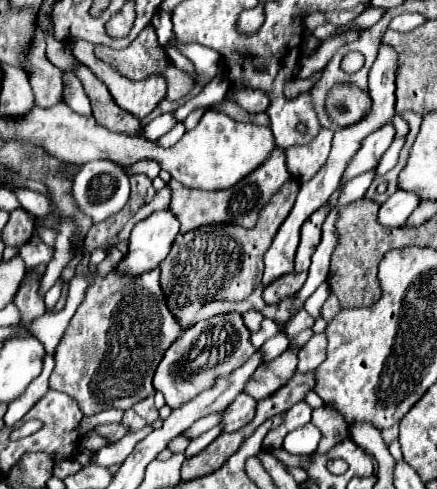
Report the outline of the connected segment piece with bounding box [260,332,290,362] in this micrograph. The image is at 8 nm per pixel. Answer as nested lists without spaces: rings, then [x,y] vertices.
[[[282,332],[282,334],[278,334],[278,336],[270,338],[270,340],[266,340],[264,346],[260,348],[260,352],[262,352],[262,360],[264,360],[264,362],[274,360],[274,358],[276,358],[278,354],[282,354],[288,346],[290,346],[290,342],[288,342],[286,332]]]

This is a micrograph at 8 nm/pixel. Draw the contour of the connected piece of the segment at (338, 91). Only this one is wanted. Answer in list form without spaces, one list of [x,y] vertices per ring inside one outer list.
[[[340,84],[330,90],[326,108],[336,126],[350,126],[368,116],[370,104],[372,100],[366,92],[350,84]]]

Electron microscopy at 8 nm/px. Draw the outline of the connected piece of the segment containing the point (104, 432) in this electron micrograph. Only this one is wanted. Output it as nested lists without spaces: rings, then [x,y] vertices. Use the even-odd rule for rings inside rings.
[[[100,424],[94,430],[106,440],[120,440],[126,434],[126,428],[122,424]]]

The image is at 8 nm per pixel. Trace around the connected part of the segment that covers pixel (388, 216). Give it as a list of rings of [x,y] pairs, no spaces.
[[[396,190],[378,210],[378,222],[388,228],[398,228],[406,222],[410,212],[420,204],[418,196],[414,192]]]

